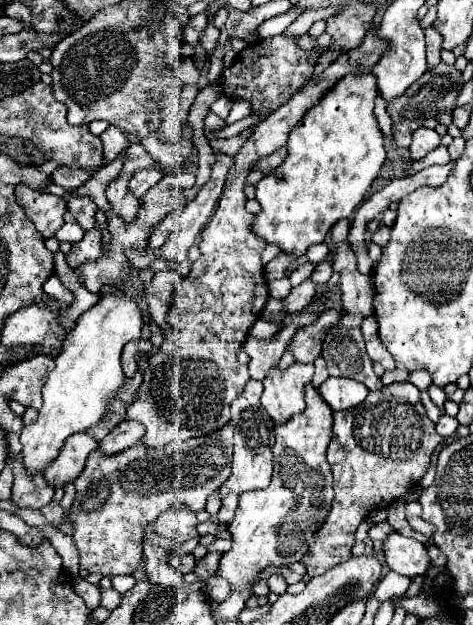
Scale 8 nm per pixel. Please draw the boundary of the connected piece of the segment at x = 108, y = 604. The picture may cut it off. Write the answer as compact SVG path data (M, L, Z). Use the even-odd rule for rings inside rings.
M109 587L109 589L101 589L101 601L99 601L99 605L101 607L105 607L105 609L115 609L119 603L121 603L121 593L117 593L113 587Z

